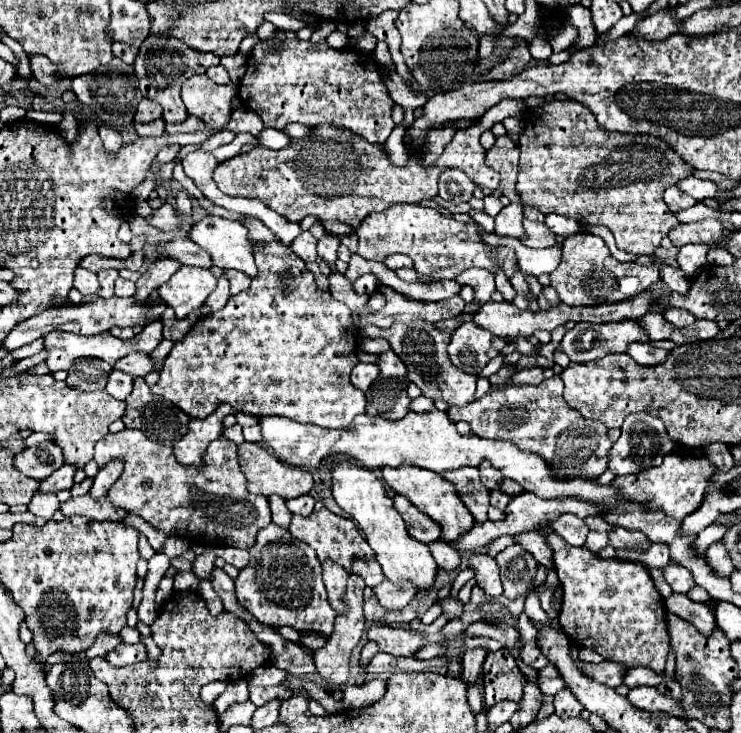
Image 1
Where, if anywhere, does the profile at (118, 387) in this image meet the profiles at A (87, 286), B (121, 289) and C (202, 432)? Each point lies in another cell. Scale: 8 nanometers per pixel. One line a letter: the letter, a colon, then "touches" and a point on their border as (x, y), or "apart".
A: apart
B: apart
C: apart

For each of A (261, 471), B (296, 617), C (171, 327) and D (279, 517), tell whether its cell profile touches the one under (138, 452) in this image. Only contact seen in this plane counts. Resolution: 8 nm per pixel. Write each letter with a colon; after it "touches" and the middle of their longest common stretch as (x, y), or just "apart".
A: touches (246, 478)
B: touches (257, 535)
C: apart
D: touches (269, 508)

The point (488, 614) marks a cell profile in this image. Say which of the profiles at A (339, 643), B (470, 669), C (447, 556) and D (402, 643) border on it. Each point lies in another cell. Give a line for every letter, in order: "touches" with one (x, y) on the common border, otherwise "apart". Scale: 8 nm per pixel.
A: apart
B: apart
C: apart
D: apart

